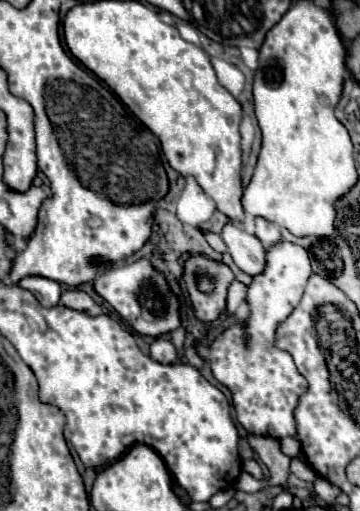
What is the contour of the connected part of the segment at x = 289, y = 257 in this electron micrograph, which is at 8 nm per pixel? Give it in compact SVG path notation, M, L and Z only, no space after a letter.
M280 240L278 244L268 246L266 268L262 274L254 276L254 282L248 286L248 322L230 326L210 346L202 344L198 348L200 356L210 362L214 378L232 392L236 418L250 434L272 438L296 434L292 410L298 396L306 390L306 380L298 374L292 356L274 348L274 330L298 306L310 274L310 254L302 246L288 240Z

